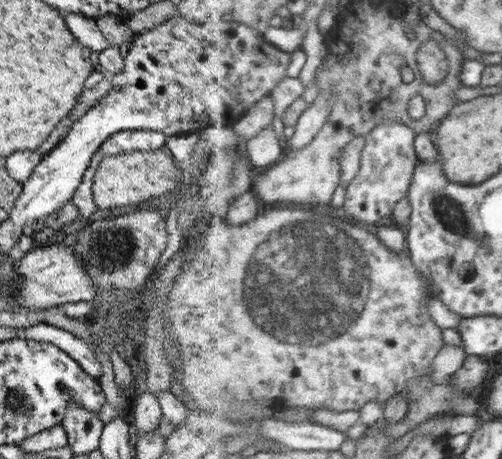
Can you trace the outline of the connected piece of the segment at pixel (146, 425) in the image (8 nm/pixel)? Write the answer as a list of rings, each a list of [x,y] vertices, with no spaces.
[[[148,391],[132,394],[130,422],[135,425],[139,435],[148,431],[153,431],[155,428],[157,428],[161,416],[158,399],[155,398],[153,394],[150,394]]]

